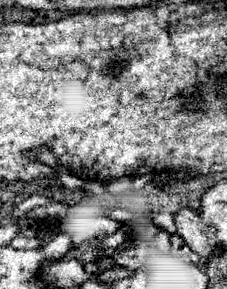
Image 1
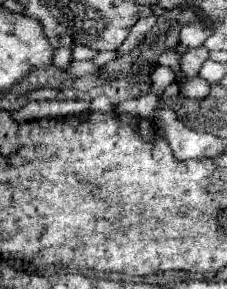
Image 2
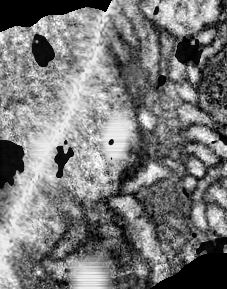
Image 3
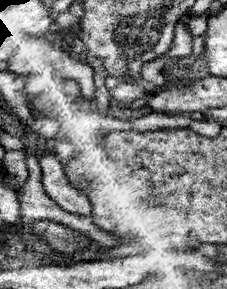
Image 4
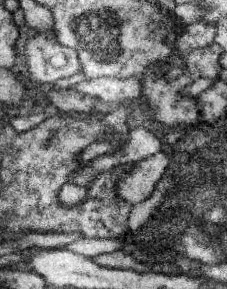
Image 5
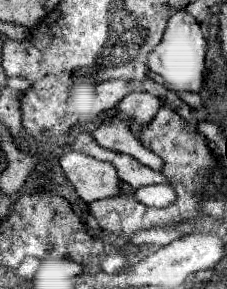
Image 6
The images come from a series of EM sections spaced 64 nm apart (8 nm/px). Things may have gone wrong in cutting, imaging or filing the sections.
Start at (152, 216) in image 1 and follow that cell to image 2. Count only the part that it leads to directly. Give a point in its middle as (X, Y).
(62, 59)

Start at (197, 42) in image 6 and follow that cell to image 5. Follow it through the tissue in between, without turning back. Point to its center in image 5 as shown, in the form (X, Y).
(47, 62)

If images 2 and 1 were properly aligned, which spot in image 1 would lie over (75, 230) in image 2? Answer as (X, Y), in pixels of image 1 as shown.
(142, 55)

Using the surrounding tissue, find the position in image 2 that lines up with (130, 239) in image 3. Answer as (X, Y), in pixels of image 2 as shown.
(213, 159)

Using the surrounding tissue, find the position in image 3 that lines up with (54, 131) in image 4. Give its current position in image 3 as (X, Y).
(138, 191)

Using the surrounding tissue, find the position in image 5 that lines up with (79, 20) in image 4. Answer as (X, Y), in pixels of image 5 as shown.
(151, 14)

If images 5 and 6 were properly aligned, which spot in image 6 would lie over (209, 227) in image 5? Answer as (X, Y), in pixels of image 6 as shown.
(17, 227)

